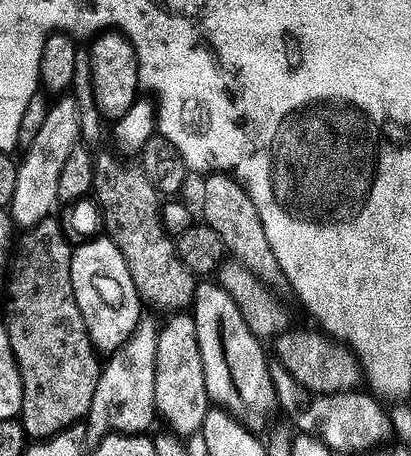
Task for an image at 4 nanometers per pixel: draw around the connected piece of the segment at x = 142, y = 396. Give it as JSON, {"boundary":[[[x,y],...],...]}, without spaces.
{"boundary":[[[149,317],[142,318],[141,324],[135,329],[135,333],[130,339],[124,343],[118,351],[112,352],[108,356],[107,362],[104,364],[101,372],[101,380],[99,381],[99,389],[95,389],[95,401],[91,401],[91,413],[87,420],[87,427],[97,434],[97,437],[104,437],[106,435],[145,435],[153,427],[153,422],[158,422],[159,416],[157,413],[157,406],[155,405],[155,361],[157,360],[157,350],[159,349],[159,327],[158,324],[153,324]]]}

